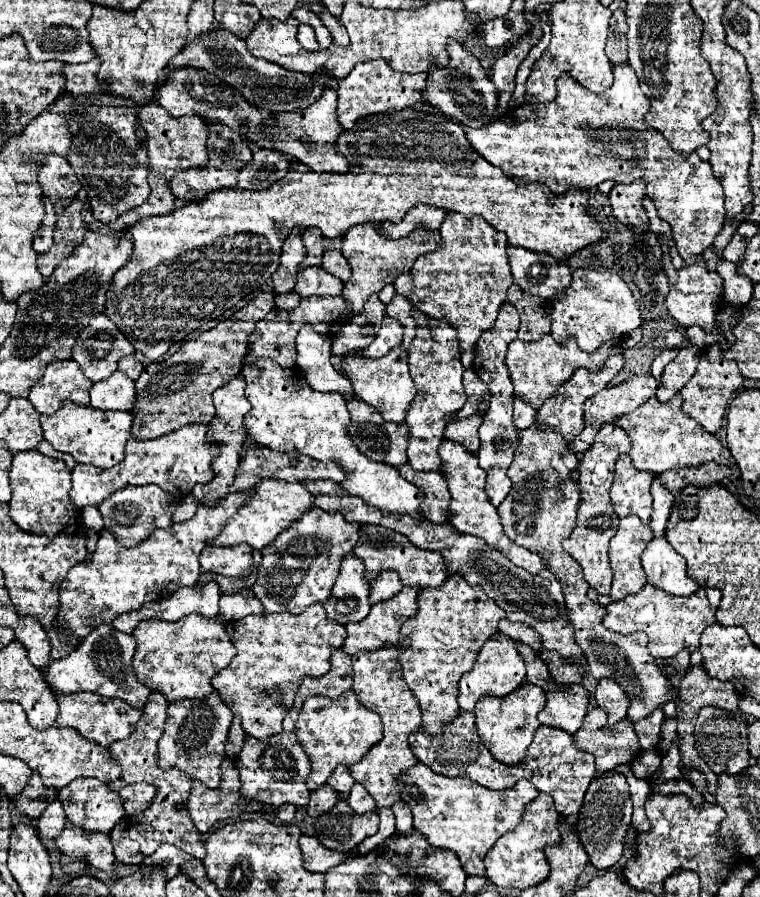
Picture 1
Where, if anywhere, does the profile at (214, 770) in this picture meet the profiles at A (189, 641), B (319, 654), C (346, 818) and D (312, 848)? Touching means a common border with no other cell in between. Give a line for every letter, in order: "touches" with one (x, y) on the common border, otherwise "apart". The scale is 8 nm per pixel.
A: touches (192, 698)
B: touches (223, 702)
C: apart
D: apart

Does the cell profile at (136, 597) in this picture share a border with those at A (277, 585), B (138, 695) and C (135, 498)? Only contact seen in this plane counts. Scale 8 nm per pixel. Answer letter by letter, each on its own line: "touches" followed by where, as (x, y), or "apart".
A: apart
B: touches (95, 627)
C: touches (140, 542)

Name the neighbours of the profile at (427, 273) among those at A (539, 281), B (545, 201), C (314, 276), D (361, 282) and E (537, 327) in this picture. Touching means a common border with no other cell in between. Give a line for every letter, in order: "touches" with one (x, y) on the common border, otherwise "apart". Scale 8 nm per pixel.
A: touches (509, 264)
B: touches (485, 222)
C: apart
D: touches (427, 253)
E: touches (507, 291)

